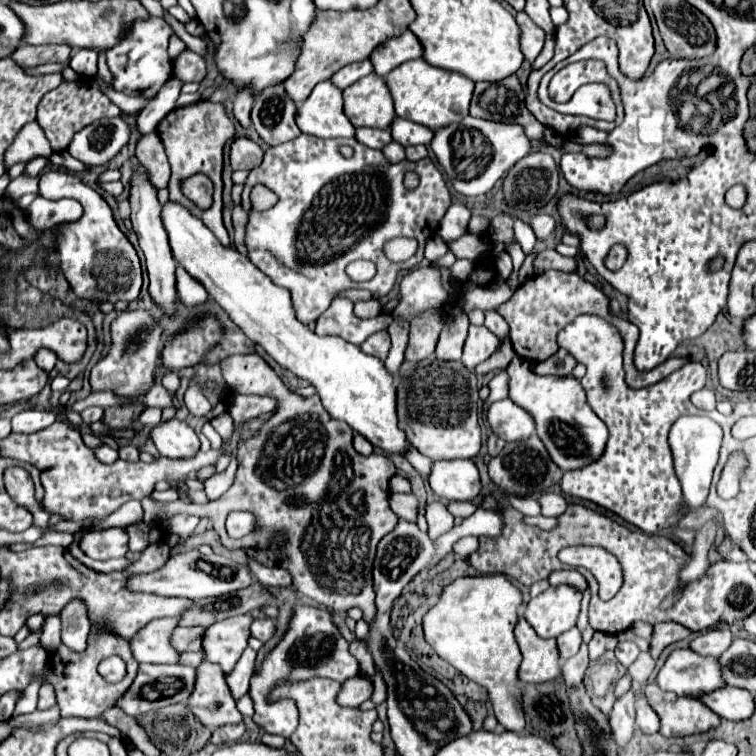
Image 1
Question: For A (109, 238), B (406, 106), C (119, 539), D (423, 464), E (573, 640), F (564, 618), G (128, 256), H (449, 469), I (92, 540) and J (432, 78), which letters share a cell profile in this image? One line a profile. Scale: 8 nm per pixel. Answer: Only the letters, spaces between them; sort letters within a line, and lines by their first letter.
A G
B J
C I
D
E
F
H

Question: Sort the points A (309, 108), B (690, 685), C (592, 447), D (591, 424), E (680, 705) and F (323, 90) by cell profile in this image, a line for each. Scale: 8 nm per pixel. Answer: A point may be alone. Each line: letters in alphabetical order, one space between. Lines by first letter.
A F
B
C D
E

